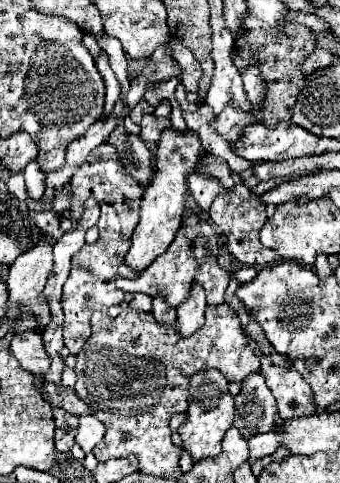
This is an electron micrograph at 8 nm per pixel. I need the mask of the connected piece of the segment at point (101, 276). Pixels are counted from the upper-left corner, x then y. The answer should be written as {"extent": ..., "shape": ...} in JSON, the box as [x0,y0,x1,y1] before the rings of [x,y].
{"extent":[63,204,129,354],"shape":[[[101,204],[101,216],[97,220],[99,240],[95,244],[85,244],[71,260],[71,274],[65,282],[63,294],[63,310],[65,310],[65,326],[63,326],[63,342],[71,354],[77,354],[87,338],[91,336],[89,318],[93,312],[107,312],[109,306],[121,304],[125,294],[115,288],[115,274],[119,264],[125,262],[125,254],[129,250],[129,240],[119,236],[119,218],[113,206]]]}

